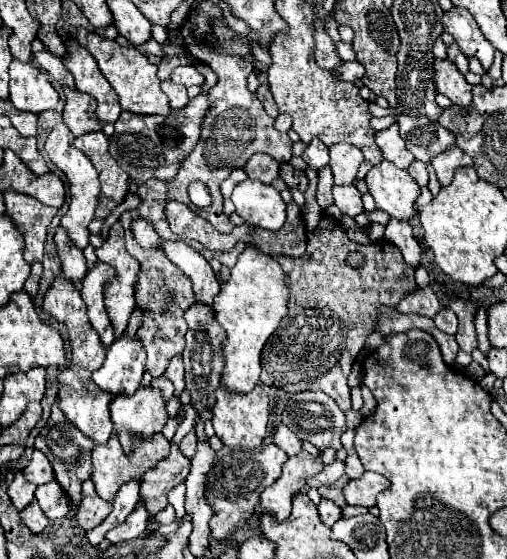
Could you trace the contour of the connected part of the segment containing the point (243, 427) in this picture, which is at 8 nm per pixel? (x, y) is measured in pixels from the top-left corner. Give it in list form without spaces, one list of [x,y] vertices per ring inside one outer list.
[[[255,387],[251,393],[225,393],[225,389],[217,389],[217,401],[213,405],[213,427],[217,437],[227,447],[261,447],[267,435],[267,421],[269,421],[269,399],[263,387]]]

